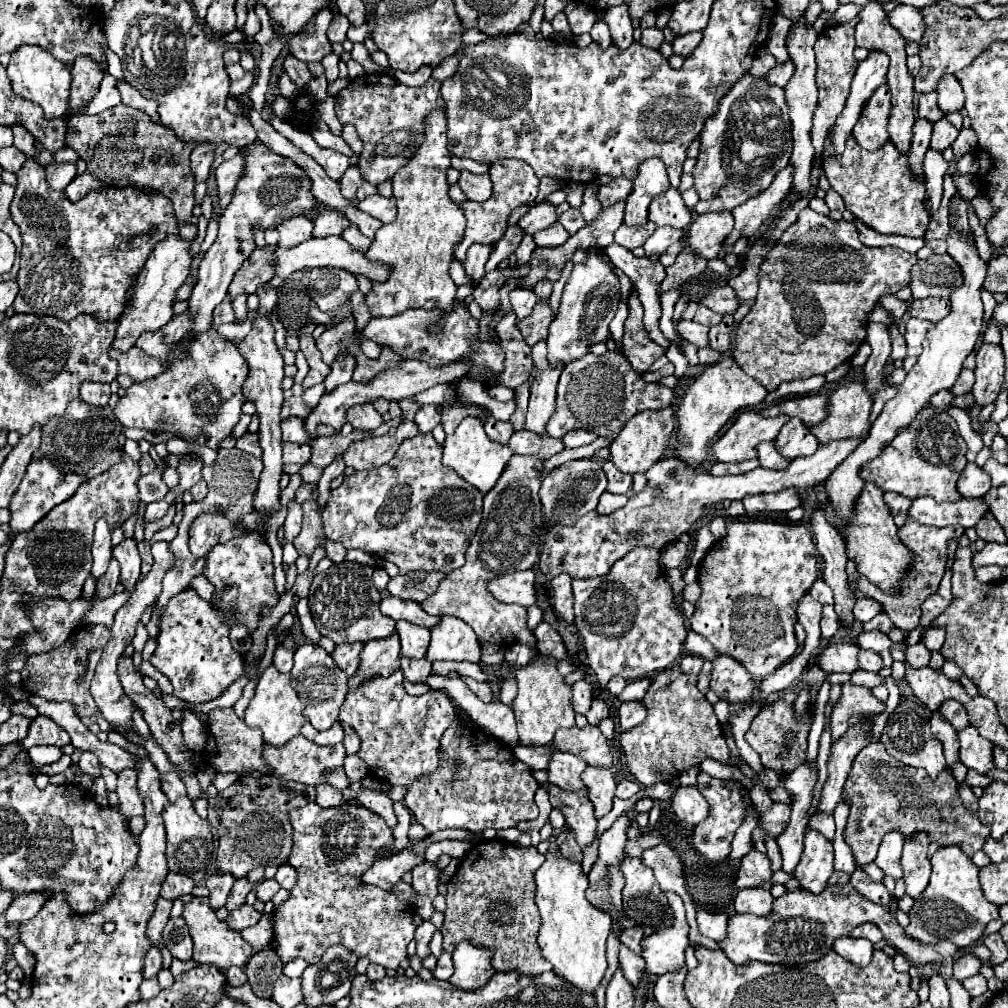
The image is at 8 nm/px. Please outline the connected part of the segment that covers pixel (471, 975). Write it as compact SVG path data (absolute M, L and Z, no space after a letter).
M460 941L460 945L456 945L452 953L452 959L454 959L456 969L450 981L464 991L474 991L474 989L484 987L494 975L492 951L482 945Z

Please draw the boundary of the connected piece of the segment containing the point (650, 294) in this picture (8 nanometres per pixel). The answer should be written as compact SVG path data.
M616 243L606 247L606 255L610 257L612 265L616 265L620 271L624 271L632 279L632 287L640 297L640 303L644 307L644 329L650 333L652 341L660 345L664 351L670 347L670 341L662 335L658 321L662 315L660 309L660 281L664 279L664 267L660 261L652 261L648 257L634 257L630 249L620 247Z

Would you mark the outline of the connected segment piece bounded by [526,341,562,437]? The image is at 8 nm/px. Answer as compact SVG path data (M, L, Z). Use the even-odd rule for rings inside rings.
M538 341L532 347L532 357L534 357L536 373L534 373L534 383L530 389L526 429L548 437L546 435L546 423L556 409L556 385L558 385L562 365L556 365L556 369L552 369L548 365L546 341Z

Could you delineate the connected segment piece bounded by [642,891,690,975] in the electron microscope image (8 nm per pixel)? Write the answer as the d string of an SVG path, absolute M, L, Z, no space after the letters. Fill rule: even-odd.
M668 891L666 897L670 901L670 907L674 909L676 921L670 929L660 929L654 931L650 937L644 937L642 957L646 961L648 975L662 975L684 967L684 949L690 945L688 941L690 927L684 915L684 903L674 891Z

